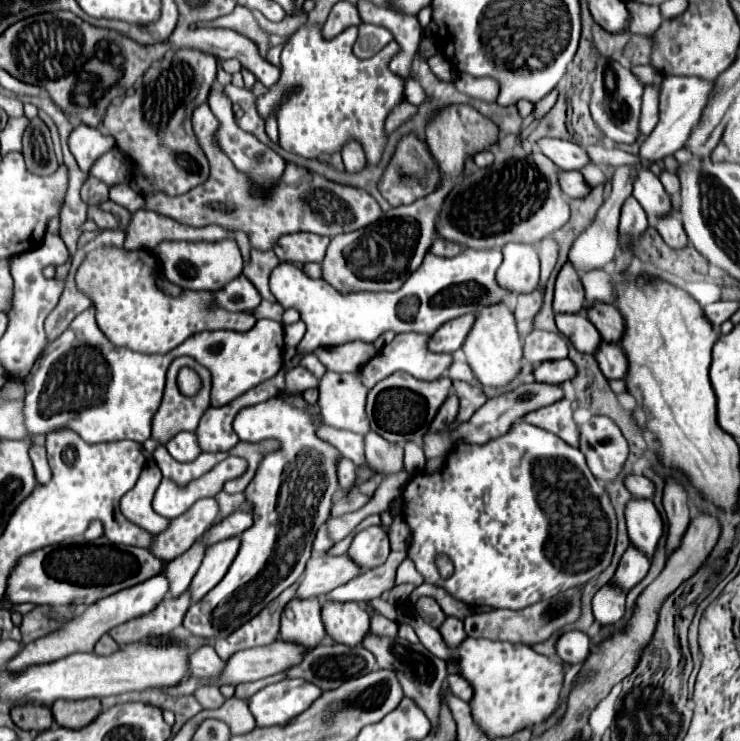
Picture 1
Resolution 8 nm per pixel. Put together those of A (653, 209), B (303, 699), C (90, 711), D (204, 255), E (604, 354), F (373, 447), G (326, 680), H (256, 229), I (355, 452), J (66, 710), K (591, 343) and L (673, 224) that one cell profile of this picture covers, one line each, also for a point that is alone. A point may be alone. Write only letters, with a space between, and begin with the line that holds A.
A
B
C J
D
E
F
G
H
I
K
L

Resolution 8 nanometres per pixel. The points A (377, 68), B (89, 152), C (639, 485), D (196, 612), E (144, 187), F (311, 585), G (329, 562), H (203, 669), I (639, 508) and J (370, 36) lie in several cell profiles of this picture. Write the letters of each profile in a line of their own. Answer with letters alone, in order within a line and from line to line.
A
B
C
D
E
F G
H
I
J

